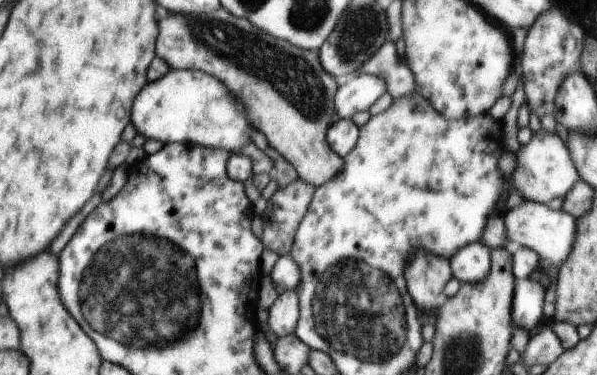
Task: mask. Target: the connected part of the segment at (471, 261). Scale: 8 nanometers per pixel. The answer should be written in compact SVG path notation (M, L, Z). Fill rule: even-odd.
M480 242L465 245L453 253L448 259L452 265L453 277L459 283L479 283L487 277L491 262L489 261L489 248Z

